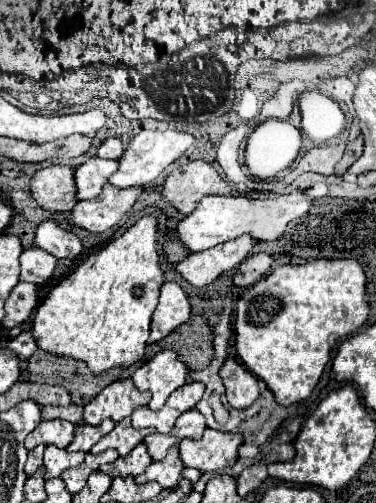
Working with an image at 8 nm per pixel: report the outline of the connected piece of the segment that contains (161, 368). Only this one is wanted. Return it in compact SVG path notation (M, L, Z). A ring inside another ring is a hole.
M162 350L140 368L136 368L136 372L132 374L132 382L138 390L150 390L152 400L148 402L148 406L152 410L160 410L166 398L176 388L186 384L186 376L188 368L178 360L178 354L174 350Z

